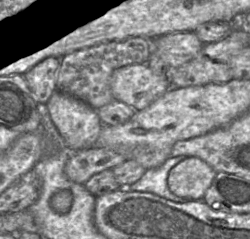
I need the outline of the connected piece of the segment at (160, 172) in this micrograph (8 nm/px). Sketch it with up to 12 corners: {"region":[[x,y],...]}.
{"region":[[170,156],[159,167],[147,169],[126,186],[177,203],[189,201],[170,191],[171,168],[186,156]]}

